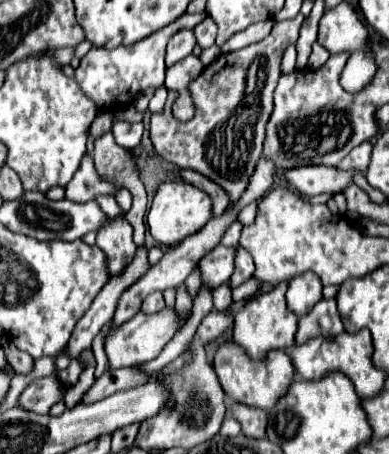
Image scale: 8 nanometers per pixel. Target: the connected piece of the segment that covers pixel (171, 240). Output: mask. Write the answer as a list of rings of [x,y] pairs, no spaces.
[[[174,180],[174,182],[164,182],[158,186],[158,192],[154,196],[152,208],[148,212],[148,226],[150,234],[158,244],[164,246],[176,246],[184,238],[200,232],[212,218],[212,200],[208,194],[204,194],[200,188],[184,182],[184,180]]]

